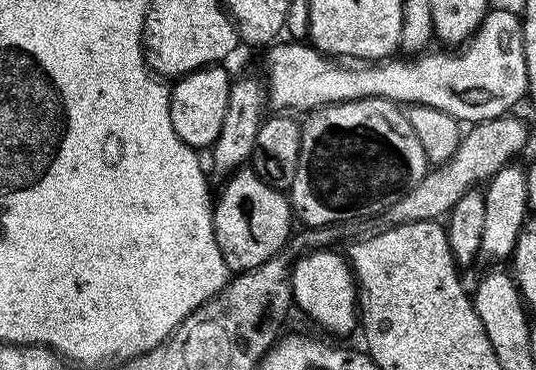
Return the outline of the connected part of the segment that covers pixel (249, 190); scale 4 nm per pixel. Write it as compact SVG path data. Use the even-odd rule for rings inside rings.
M251 168L233 173L224 183L221 195L216 195L213 207L213 231L230 271L244 272L259 268L283 249L294 233L295 215L286 195L267 184Z

